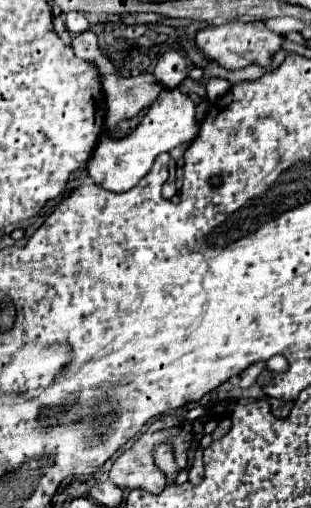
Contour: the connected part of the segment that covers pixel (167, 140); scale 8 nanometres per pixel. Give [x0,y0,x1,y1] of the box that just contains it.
[87,90,199,192]

